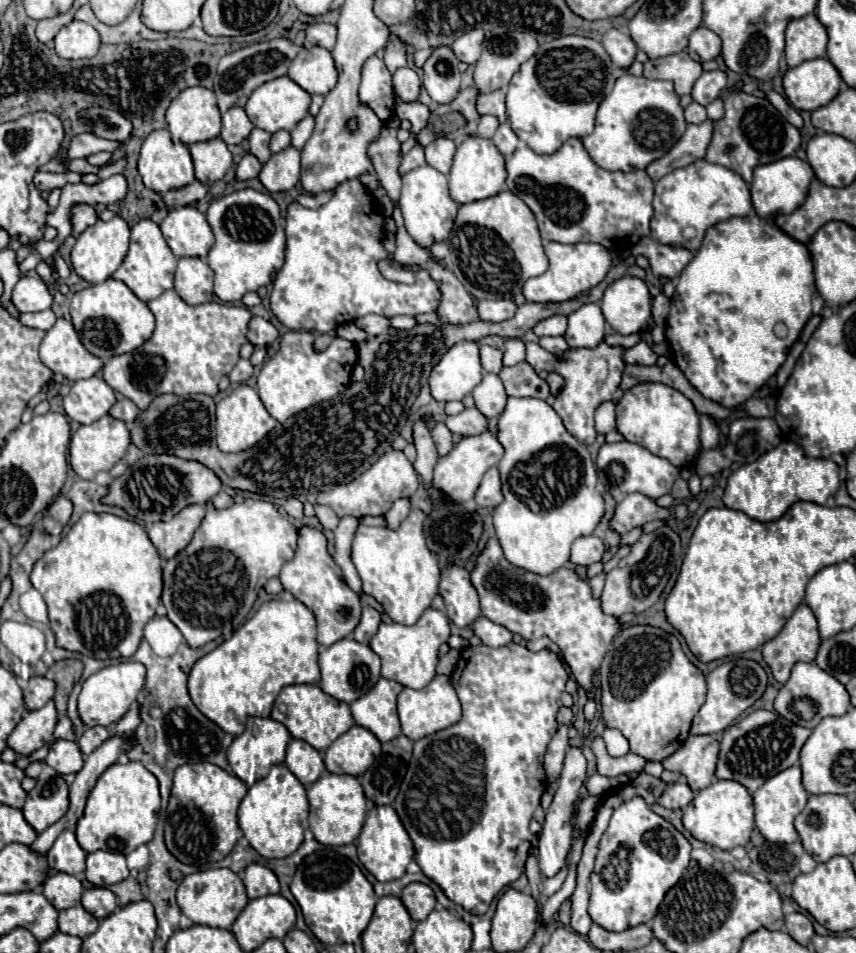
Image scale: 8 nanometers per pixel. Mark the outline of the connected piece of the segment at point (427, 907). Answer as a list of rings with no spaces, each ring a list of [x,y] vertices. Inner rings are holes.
[[[412,882],[408,884],[404,890],[402,890],[402,896],[400,896],[402,904],[406,906],[406,910],[410,912],[410,918],[420,922],[420,920],[426,920],[428,914],[434,910],[436,906],[436,898],[434,898],[434,892],[430,886],[426,884],[420,884],[420,882]]]

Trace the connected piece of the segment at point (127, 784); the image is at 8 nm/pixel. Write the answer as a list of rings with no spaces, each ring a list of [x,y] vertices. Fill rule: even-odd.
[[[140,762],[112,764],[92,788],[86,810],[76,826],[78,844],[86,852],[108,850],[130,854],[134,848],[148,844],[154,836],[156,814],[160,810],[158,780]]]

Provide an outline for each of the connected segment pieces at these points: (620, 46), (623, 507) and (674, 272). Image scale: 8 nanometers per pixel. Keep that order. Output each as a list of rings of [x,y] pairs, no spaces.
[[[612,28],[604,34],[602,46],[608,52],[608,56],[612,58],[612,62],[618,66],[624,66],[624,68],[634,62],[634,56],[638,50],[634,40],[626,32],[620,32],[616,28]]]
[[[628,494],[624,496],[622,502],[616,504],[614,516],[610,518],[608,526],[616,534],[626,534],[646,522],[654,522],[654,520],[668,522],[668,518],[670,518],[668,508],[658,506],[654,500],[648,500],[648,496]]]
[[[652,238],[640,240],[636,246],[632,246],[632,254],[646,256],[650,260],[650,268],[656,276],[664,278],[678,278],[684,266],[692,260],[692,252],[686,248],[676,248],[676,246],[664,246]]]

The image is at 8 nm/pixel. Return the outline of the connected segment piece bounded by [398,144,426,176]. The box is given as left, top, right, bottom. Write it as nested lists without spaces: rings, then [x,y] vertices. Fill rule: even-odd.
[[[418,144],[402,158],[402,162],[400,162],[400,166],[398,166],[398,174],[400,176],[404,176],[404,174],[408,174],[410,170],[414,170],[414,168],[418,168],[418,166],[424,166],[426,164],[426,160],[424,160],[424,148],[420,148]]]

